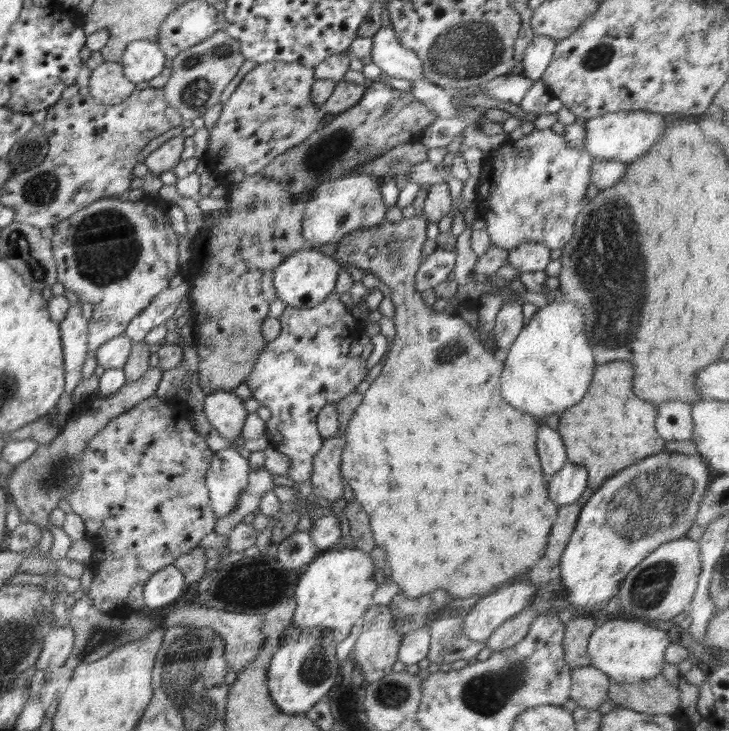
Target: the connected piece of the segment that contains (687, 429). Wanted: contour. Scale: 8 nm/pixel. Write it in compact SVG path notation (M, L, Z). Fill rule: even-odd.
M670 401L658 406L656 430L666 441L691 440L693 428L692 405L682 401Z

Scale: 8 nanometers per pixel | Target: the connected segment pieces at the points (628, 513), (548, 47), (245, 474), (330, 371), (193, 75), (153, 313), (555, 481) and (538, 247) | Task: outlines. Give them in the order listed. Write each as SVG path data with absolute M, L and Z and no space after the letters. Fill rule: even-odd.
M658 453L638 464L632 464L613 474L590 496L580 509L578 520L564 553L560 557L557 577L567 589L568 600L578 606L601 610L619 593L624 577L643 562L659 546L672 542L688 532L696 520L702 497L711 483L707 461L700 455Z
M533 36L532 42L526 47L524 56L520 60L522 74L526 75L526 78L530 78L532 81L541 79L552 60L557 42L558 40L549 36Z
M227 447L215 452L205 481L212 510L218 519L237 508L251 471L249 461L238 450Z
M332 292L324 302L314 307L293 308L288 305L277 320L282 325L278 337L268 343L244 382L252 391L252 396L261 406L272 413L272 418L265 422L265 432L271 434L269 446L276 452L290 458L288 478L296 483L311 479L313 458L322 448L324 439L317 429L317 415L324 406L337 403L351 392L363 387L369 368L360 357L351 357L350 346L358 341L365 330L365 324L354 318L352 305L340 300L340 295Z
M219 29L210 38L183 50L172 59L172 67L169 68L171 70L170 79L162 87L162 90L166 102L180 114L182 120L193 121L195 118L202 117L209 108L219 103L222 91L235 78L241 64L246 60L240 52L240 45L236 39Z
M183 282L176 288L166 288L156 297L152 298L152 303L144 308L124 330L123 334L130 338L133 343L143 343L146 334L153 328L165 323L176 313L180 303L185 297L189 297L191 284Z
M567 463L560 469L548 484L548 492L559 505L577 502L587 487L587 468Z
M527 242L509 251L505 264L517 268L520 273L544 271L552 260L550 251L545 244Z

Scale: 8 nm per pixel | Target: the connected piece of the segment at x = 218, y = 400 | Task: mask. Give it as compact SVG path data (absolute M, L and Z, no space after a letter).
M222 390L205 397L204 414L219 435L230 441L240 436L246 418L250 416L242 398L233 391Z

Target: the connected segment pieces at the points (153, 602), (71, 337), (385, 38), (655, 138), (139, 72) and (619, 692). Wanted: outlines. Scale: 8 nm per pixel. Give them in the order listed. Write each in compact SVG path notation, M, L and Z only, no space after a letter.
M173 564L152 574L143 590L146 610L160 608L180 599L182 588L186 586L184 579L182 571Z
M80 303L68 310L68 316L59 324L63 345L63 363L65 370L64 390L57 402L58 414L52 420L53 426L65 426L67 416L73 409L72 392L82 381L82 369L87 356L88 320L81 314Z
M392 25L380 27L372 40L371 62L379 66L387 76L410 82L426 80L418 55L398 42Z
M644 110L610 113L587 119L583 148L595 160L614 159L629 163L636 160L640 154L646 153L658 142L663 134L667 133L668 124L664 121L663 114Z
M135 40L126 45L119 63L123 66L125 78L136 84L156 78L166 68L166 56L157 41Z
M662 674L641 683L611 682L608 698L618 707L650 715L670 715L681 708L680 691Z

